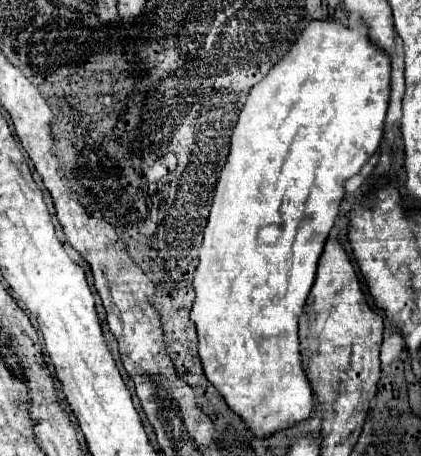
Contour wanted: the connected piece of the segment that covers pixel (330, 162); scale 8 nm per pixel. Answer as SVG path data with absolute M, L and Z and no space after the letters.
M315 20L309 22L303 34L297 38L297 42L291 46L291 50L269 70L269 74L253 86L253 90L247 96L247 102L239 114L239 120L233 128L231 134L231 144L229 144L229 156L227 162L221 170L221 176L217 180L209 220L203 232L203 244L199 248L199 264L195 270L193 278L193 290L195 290L195 302L191 308L191 320L197 326L197 336L199 336L199 358L203 364L203 372L207 380L217 388L217 392L225 398L227 406L239 414L247 426L261 438L267 438L275 432L287 430L301 420L307 420L311 416L311 410L315 406L313 390L307 382L305 372L301 370L301 354L299 354L299 330L297 330L297 320L303 312L305 300L309 296L309 290L315 282L315 272L317 272L317 262L323 254L325 240L335 224L337 212L339 212L339 202L345 196L345 182L355 176L361 166L377 152L379 142L383 138L383 124L385 124L385 114L389 106L389 94L391 94L391 58L385 50L379 50L367 34L367 24L359 22L357 26L349 28L339 22L323 22Z

